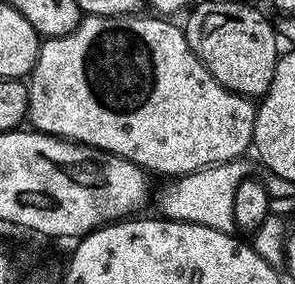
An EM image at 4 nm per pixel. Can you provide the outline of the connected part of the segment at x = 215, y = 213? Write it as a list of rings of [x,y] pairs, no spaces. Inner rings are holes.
[[[243,159],[231,160],[225,164],[212,164],[208,168],[200,168],[197,172],[189,172],[171,181],[168,193],[160,200],[160,208],[169,220],[183,220],[186,224],[210,226],[219,232],[232,232],[236,228],[234,218],[234,194],[238,186],[249,175]]]

